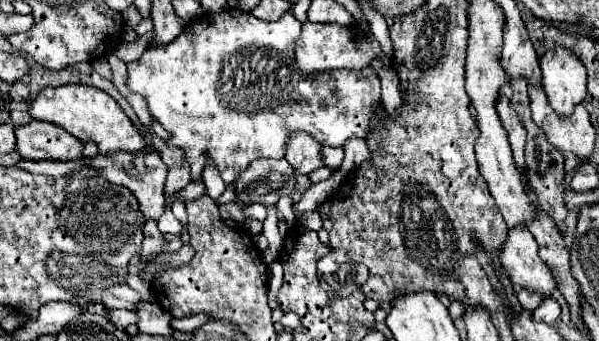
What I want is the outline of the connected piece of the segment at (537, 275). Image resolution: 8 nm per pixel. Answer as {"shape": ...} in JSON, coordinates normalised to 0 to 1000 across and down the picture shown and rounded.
{"shape":[[[878,660],[848,672],[848,695],[831,742],[838,801],[868,842],[891,848],[915,871],[928,842],[915,777],[898,748],[898,713]]]}

